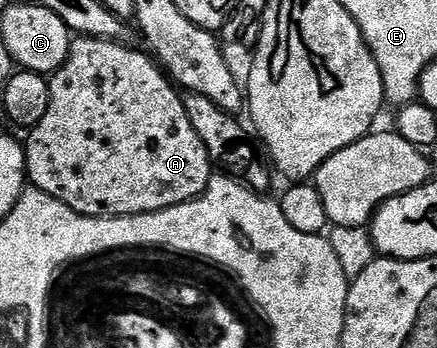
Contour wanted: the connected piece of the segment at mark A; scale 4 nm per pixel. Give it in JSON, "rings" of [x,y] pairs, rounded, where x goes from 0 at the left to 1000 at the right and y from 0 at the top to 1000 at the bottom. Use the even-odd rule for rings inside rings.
{"rings":[[[176,103],[165,121],[151,181],[142,181],[142,193],[117,213],[110,239],[114,307],[105,307],[105,330],[96,330],[96,342],[76,371],[62,374],[64,405],[53,408],[64,520],[105,560],[124,560],[124,572],[151,583],[151,595],[199,624],[304,624],[318,612],[387,601],[455,566],[471,549],[476,523],[490,506],[490,466],[478,451],[471,422],[462,422],[462,399],[453,399],[453,376],[444,376],[435,330],[426,330],[421,282],[407,264],[405,247],[336,149],[318,152],[311,141],[291,141],[293,135],[291,126],[270,118],[236,118],[231,106]]]}

